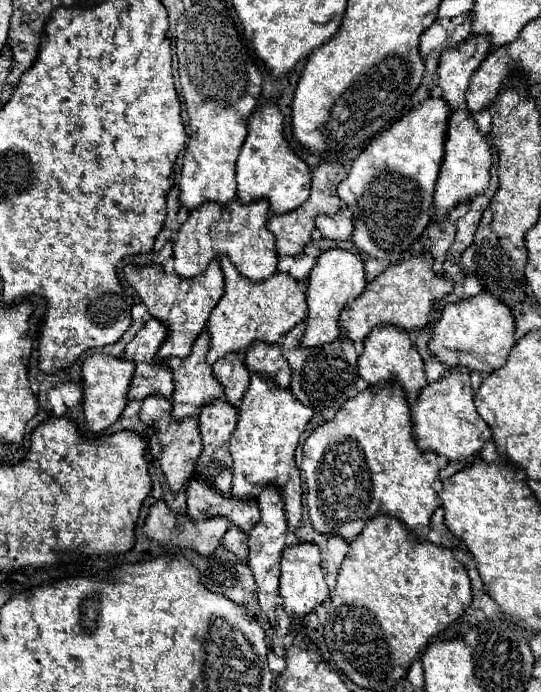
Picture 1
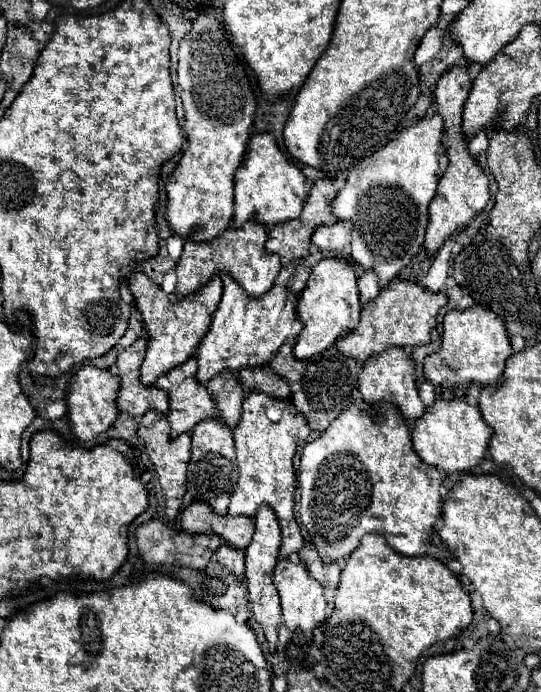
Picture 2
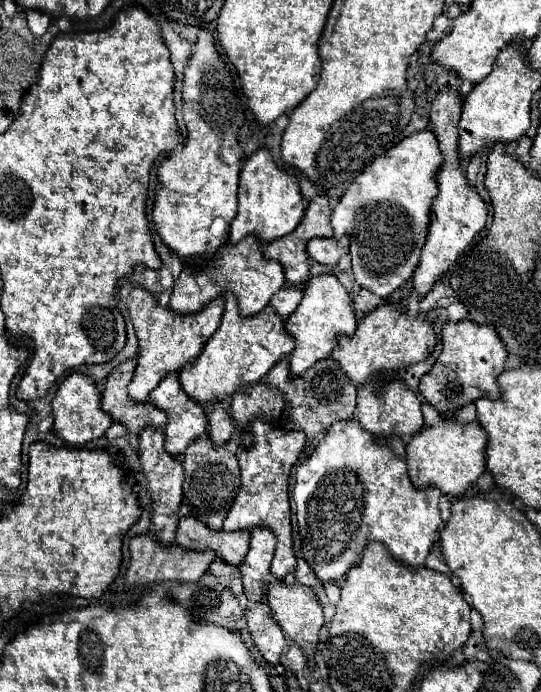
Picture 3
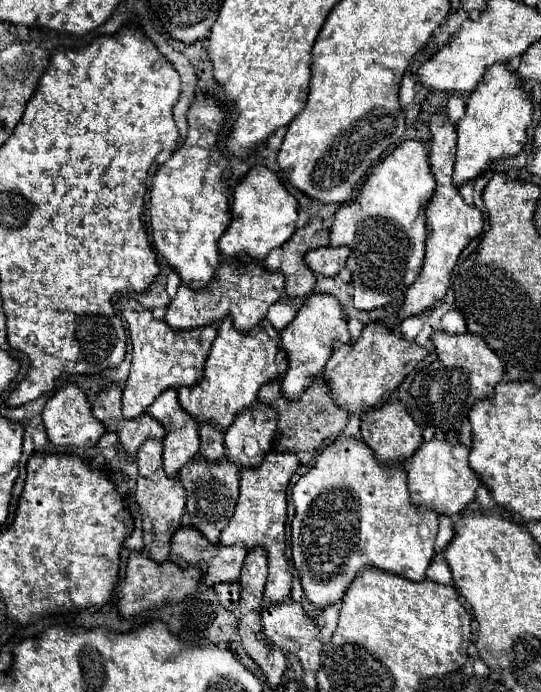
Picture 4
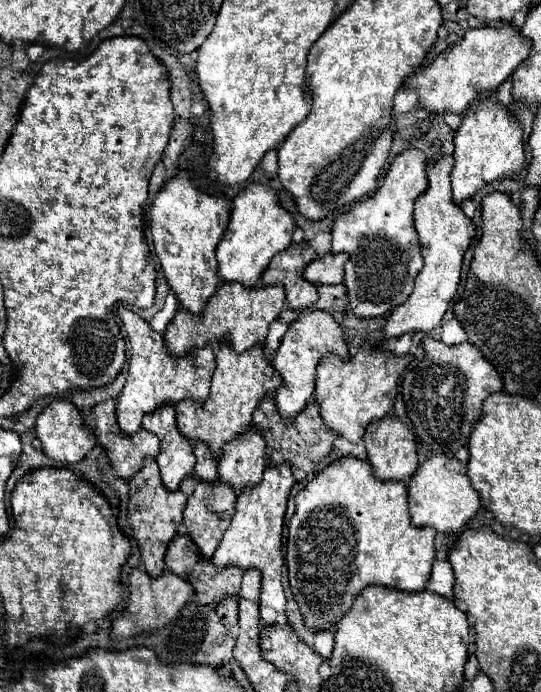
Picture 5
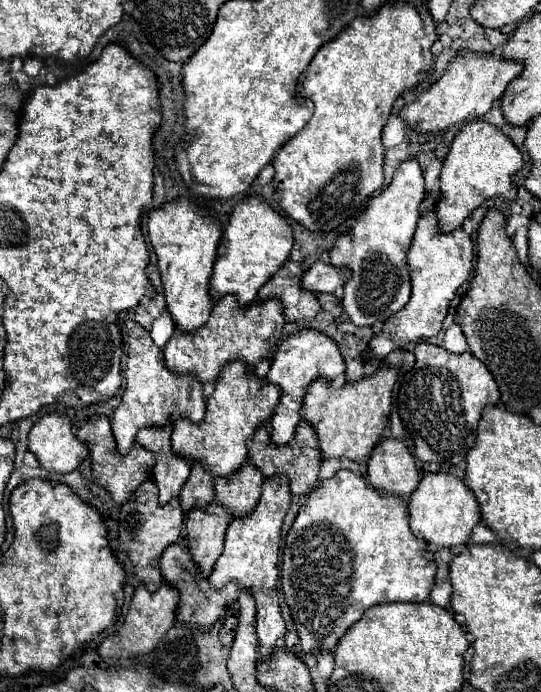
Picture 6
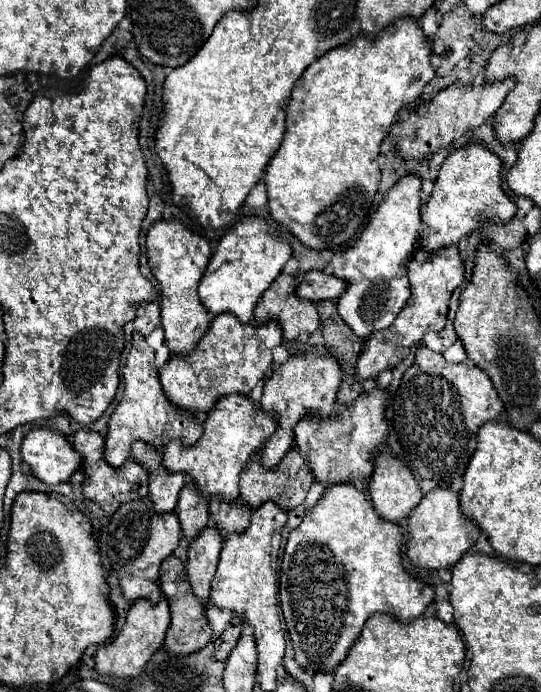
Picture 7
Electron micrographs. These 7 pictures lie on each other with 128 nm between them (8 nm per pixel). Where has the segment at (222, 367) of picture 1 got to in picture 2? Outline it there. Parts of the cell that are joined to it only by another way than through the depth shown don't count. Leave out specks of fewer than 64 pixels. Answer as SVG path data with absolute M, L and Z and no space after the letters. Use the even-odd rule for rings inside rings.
M220 372L218 376L214 376L212 380L208 380L206 384L216 400L216 406L220 410L220 420L224 420L230 428L236 426L236 422L240 420L242 414L242 400L246 396L238 372Z

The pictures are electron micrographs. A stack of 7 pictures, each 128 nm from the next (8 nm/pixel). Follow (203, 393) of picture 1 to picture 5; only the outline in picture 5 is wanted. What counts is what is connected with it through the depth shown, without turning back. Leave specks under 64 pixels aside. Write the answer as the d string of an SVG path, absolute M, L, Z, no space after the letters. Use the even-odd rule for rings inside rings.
M164 404L156 412L148 412L142 426L160 438L160 454L156 462L160 466L162 482L168 490L178 490L184 476L194 472L196 456L188 438L176 426L176 412L172 404Z

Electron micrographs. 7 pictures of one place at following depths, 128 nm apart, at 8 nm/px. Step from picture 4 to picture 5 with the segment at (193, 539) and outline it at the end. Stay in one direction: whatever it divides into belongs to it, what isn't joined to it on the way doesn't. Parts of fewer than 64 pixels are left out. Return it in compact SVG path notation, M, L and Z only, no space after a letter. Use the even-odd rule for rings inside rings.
M174 536L172 542L168 544L168 552L166 552L166 568L172 570L174 574L186 578L190 584L194 584L196 590L196 600L200 600L200 604L218 604L224 596L228 594L238 594L240 592L240 582L242 582L242 574L244 570L238 566L228 566L228 568L214 568L210 558L204 558L198 550L198 546L190 540L190 536Z

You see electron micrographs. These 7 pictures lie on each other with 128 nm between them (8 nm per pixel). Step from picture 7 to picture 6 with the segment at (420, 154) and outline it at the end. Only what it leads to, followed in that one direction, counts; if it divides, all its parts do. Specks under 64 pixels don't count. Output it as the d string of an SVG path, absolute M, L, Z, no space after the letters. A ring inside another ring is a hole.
M458 54L448 62L446 72L440 80L430 84L424 92L407 91L404 98L406 106L400 110L402 120L420 130L420 132L444 132L456 122L464 122L466 118L480 118L484 116L494 100L502 96L506 86L522 72L522 62L508 60L496 54Z

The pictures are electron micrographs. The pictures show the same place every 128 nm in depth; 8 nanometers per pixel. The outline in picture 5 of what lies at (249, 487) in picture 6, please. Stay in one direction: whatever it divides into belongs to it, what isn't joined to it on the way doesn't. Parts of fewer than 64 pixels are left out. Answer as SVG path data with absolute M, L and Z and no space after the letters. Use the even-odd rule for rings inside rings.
M254 426L238 434L222 448L218 460L220 480L232 484L238 492L244 486L258 484L266 468L264 450L266 450L266 440Z

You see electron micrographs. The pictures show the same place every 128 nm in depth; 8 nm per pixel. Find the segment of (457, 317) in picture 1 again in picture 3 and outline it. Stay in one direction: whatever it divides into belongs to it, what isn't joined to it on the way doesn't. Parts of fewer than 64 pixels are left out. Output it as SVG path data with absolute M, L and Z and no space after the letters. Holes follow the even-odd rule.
M460 320L460 322L446 322L442 328L442 352L432 366L430 372L426 372L420 380L420 392L426 402L430 402L442 418L454 418L458 406L464 406L466 402L474 402L482 396L496 398L498 396L498 376L504 372L504 362L508 358L508 350L504 342L500 340L498 332L492 326L476 324L472 320Z

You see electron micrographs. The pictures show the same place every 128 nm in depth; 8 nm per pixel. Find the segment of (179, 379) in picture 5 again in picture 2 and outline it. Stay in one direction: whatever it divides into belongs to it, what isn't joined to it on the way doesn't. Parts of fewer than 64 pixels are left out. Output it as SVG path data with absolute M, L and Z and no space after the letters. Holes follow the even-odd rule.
M136 272L128 280L128 288L130 288L132 296L136 298L136 308L142 316L142 322L148 326L148 334L150 334L146 358L140 368L142 384L150 386L150 384L154 384L154 380L158 376L184 364L196 352L200 340L210 330L212 314L218 308L218 302L222 298L222 280L220 280L220 276L216 276L216 278L208 280L208 284L198 288L196 294L176 296L176 294L166 294L146 274Z

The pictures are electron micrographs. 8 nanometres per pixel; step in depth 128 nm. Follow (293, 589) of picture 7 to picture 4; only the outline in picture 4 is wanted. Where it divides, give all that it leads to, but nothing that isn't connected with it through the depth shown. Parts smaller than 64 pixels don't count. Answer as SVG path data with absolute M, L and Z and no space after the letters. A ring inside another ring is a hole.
M338 436L328 448L324 448L324 452L320 452L312 470L302 474L292 486L292 500L296 506L296 516L292 520L292 560L308 600L318 610L328 604L338 604L356 572L368 564L412 582L420 582L426 576L426 568L434 554L438 512L412 504L404 464L380 464L364 440Z

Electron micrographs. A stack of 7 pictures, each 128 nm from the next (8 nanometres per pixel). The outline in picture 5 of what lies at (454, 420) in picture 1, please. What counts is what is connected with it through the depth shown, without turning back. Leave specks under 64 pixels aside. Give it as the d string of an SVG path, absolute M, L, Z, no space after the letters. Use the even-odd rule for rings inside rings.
M442 452L432 454L424 464L418 466L412 480L408 482L408 492L412 524L432 526L444 534L462 532L468 518L472 518L480 510L480 496L466 476L466 466Z

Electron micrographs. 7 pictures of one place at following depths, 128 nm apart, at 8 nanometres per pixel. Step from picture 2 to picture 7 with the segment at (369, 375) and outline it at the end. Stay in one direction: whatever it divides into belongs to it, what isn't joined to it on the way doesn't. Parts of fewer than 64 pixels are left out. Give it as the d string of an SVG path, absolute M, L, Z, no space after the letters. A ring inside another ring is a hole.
M392 452L376 454L368 486L376 512L390 522L402 522L422 500L412 470Z

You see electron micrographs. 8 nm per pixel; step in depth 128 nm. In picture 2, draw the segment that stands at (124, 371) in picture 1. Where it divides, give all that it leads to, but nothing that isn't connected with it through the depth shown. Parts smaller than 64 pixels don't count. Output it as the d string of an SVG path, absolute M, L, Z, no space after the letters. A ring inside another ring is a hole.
M82 366L70 380L70 392L66 396L68 402L68 418L70 426L76 438L80 440L94 440L98 434L106 432L112 422L118 416L118 406L116 406L116 396L120 388L120 376L116 376L112 370L102 370L96 366Z

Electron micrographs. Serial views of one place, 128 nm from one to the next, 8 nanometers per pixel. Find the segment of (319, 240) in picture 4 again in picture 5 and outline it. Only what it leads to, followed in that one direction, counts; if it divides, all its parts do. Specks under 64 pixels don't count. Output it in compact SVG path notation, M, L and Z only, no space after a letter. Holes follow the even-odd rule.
M292 242L284 252L276 254L262 274L262 284L282 284L286 302L292 310L306 310L318 300L318 288L304 280L304 268L316 258L313 248L302 242Z

